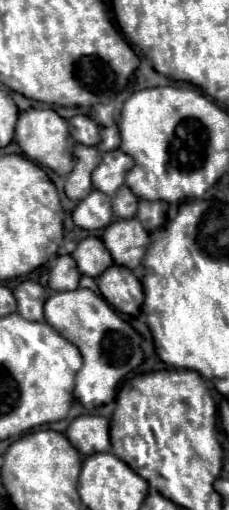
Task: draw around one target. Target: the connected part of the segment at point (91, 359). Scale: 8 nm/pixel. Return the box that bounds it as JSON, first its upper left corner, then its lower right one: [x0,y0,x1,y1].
[44,288,142,410]

